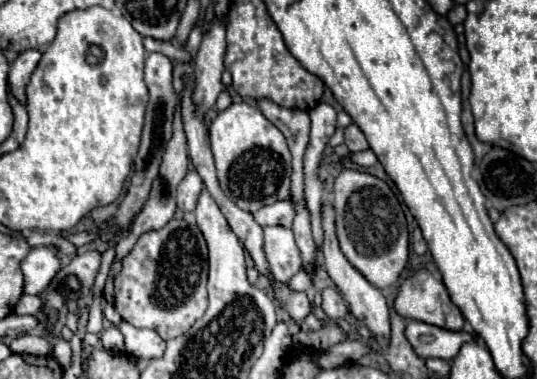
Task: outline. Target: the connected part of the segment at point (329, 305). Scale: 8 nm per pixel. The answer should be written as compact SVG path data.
M336 286L322 290L322 310L326 312L326 316L328 316L330 320L336 320L336 322L346 316L348 308L346 308L340 292L336 290Z

